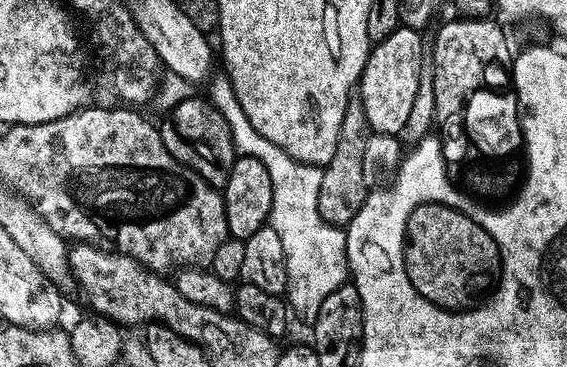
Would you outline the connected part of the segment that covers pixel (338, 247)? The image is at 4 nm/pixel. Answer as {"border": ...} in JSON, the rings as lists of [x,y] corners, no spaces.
{"border":[[[214,77],[208,83],[207,97],[223,120],[227,120],[234,151],[241,156],[263,160],[263,168],[267,168],[267,176],[271,176],[273,199],[268,225],[279,232],[279,240],[283,240],[283,256],[289,281],[287,302],[296,317],[298,314],[305,324],[311,324],[317,318],[319,308],[323,308],[323,300],[327,300],[335,288],[346,285],[350,277],[349,261],[345,255],[345,230],[340,226],[332,226],[323,220],[323,216],[319,216],[322,167],[296,162],[287,156],[287,152],[283,152],[283,148],[271,144],[267,136],[259,136],[251,120],[247,120],[247,112],[243,112],[243,104],[239,104],[239,96],[235,96],[235,88],[229,83],[228,77],[220,77]]]}

